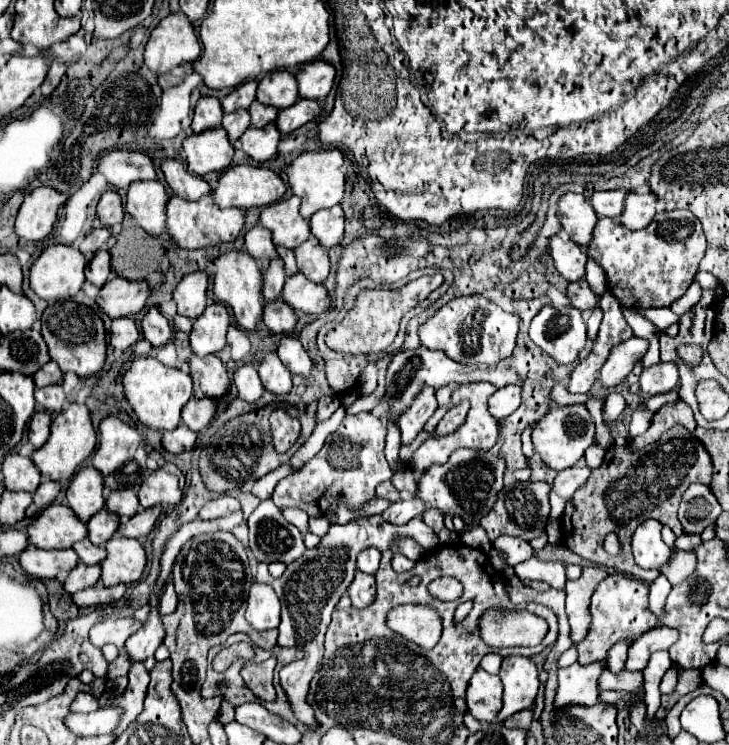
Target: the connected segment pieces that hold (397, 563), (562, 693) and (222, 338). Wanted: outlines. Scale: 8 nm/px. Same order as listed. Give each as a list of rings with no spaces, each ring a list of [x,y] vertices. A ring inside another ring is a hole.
[[[396,551],[396,553],[394,553],[394,559],[392,559],[392,567],[394,567],[396,571],[400,571],[400,573],[406,573],[406,571],[412,571],[414,561],[408,559],[406,555],[402,555],[400,551]]]
[[[606,661],[580,665],[572,663],[568,667],[558,667],[558,693],[554,699],[554,709],[564,709],[570,705],[596,705],[598,703],[598,677],[606,669]]]
[[[210,303],[192,325],[190,331],[192,351],[198,357],[218,353],[226,345],[228,325],[230,325],[228,309],[222,303]]]

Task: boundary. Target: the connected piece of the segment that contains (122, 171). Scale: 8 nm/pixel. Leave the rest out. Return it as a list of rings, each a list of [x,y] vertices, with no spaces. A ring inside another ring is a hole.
[[[108,151],[98,161],[98,173],[118,189],[138,181],[138,179],[156,179],[154,165],[146,153],[128,153],[128,151]]]

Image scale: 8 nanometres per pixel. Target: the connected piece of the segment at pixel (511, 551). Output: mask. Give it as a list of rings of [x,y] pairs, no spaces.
[[[502,535],[502,537],[496,537],[492,541],[492,545],[504,557],[506,565],[510,565],[510,567],[514,567],[514,565],[518,565],[522,561],[528,561],[532,557],[532,553],[534,553],[532,547],[530,547],[530,543],[524,541],[524,539],[520,539],[520,537]]]

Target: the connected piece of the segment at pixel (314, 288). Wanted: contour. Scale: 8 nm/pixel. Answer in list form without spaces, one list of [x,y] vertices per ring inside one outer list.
[[[296,273],[286,279],[282,289],[282,299],[302,313],[322,313],[328,309],[328,293],[324,285],[310,283],[302,273]]]

